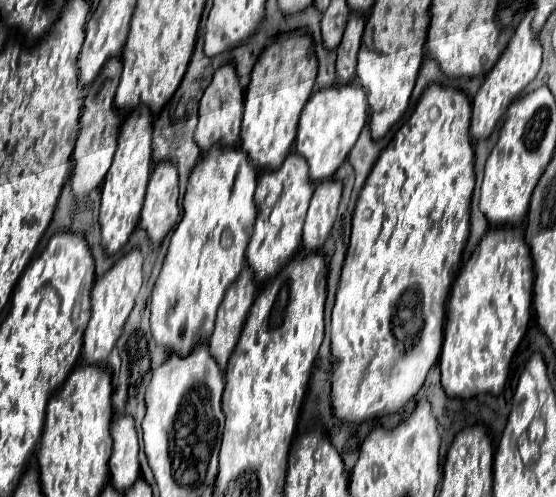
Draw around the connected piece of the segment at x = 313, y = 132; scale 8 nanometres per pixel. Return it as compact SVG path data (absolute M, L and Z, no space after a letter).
M349 82L345 86L333 84L331 88L321 88L309 98L301 112L295 150L307 160L309 178L313 182L331 178L337 172L337 168L345 162L349 150L357 142L367 122L367 110L367 94L363 92L363 88L357 86L357 82Z

